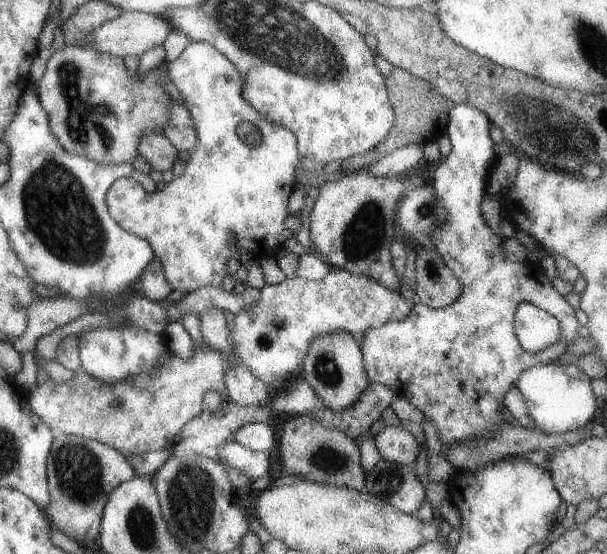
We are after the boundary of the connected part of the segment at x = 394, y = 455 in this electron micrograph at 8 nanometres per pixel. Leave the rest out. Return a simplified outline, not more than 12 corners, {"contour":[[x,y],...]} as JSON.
{"contour":[[401,426],[375,437],[384,460],[414,468],[421,444]]}

